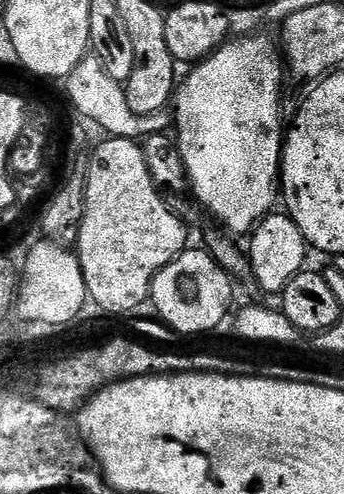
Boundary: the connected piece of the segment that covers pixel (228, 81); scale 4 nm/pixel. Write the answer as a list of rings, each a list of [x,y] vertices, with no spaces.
[[[253,34],[246,36],[237,36],[229,39],[227,42],[209,56],[205,56],[191,70],[192,73],[188,77],[183,77],[182,83],[177,87],[174,93],[174,108],[176,104],[176,132],[174,131],[174,139],[180,153],[182,154],[182,162],[184,168],[188,172],[188,183],[190,185],[191,195],[196,195],[196,200],[217,220],[219,227],[225,233],[231,234],[233,237],[247,237],[252,229],[273,211],[272,203],[278,200],[278,181],[280,178],[280,154],[284,151],[285,133],[280,132],[280,87],[284,84],[284,76],[286,80],[286,64],[282,59],[281,49],[278,47],[277,41],[271,40],[263,34]]]

